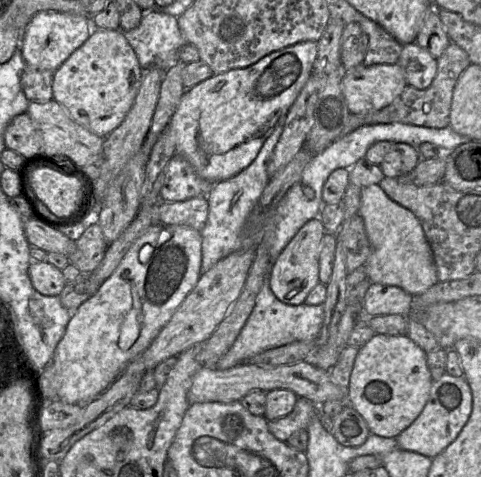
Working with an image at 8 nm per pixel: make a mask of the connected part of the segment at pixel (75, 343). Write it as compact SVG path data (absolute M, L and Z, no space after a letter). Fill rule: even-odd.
M158 222L137 238L98 291L71 313L71 319L52 357L53 389L58 399L70 404L86 404L103 393L128 363L151 344L194 289L201 276L201 263L201 232L189 226Z

